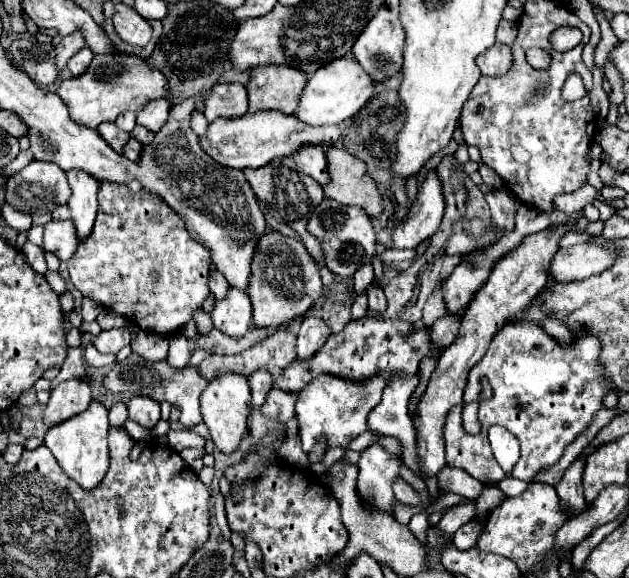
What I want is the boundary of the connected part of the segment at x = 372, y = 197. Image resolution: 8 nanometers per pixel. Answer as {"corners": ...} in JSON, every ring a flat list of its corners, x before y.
{"corners":[[330,147,326,157,332,183,324,187,324,195,342,205,358,205,370,217,380,217,384,213,384,201,376,181,368,175,364,161,336,147]]}

